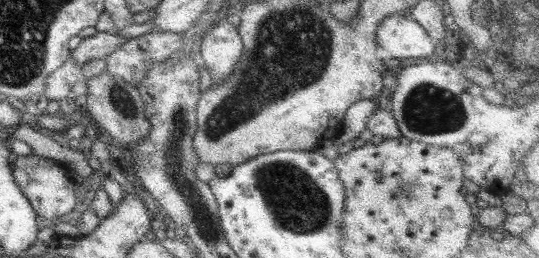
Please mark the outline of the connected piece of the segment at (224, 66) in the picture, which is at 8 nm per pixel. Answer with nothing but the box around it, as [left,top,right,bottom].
[199,21,241,83]

